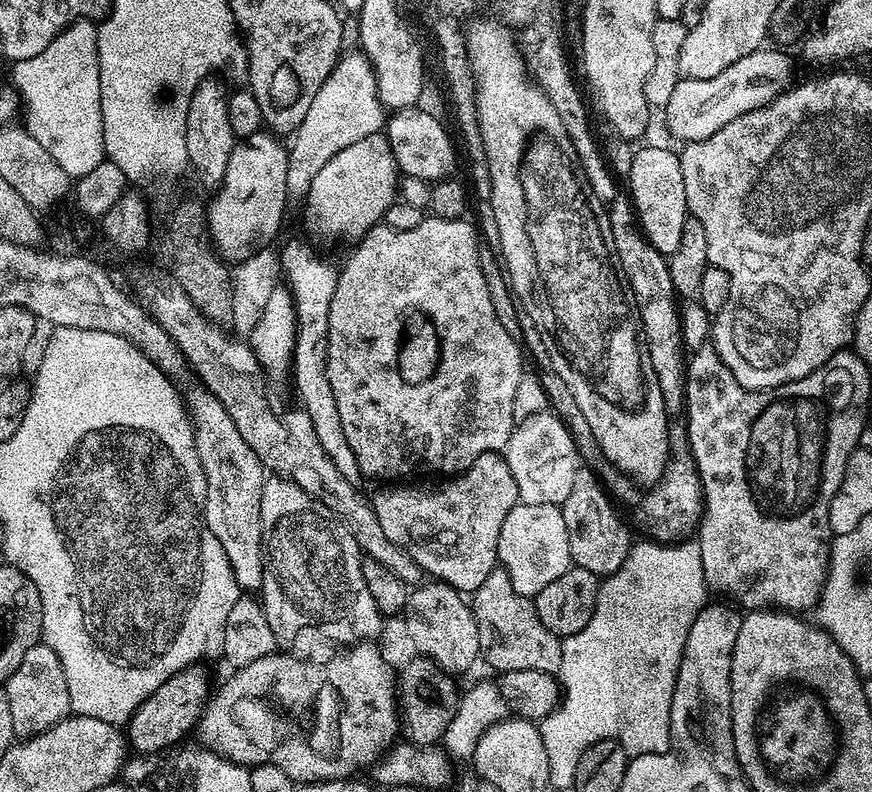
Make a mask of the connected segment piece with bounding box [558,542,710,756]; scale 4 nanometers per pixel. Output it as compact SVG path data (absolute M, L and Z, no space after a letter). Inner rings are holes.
M637 543L622 567L599 585L592 615L582 630L573 636L563 637L558 671L562 693L559 704L588 706L588 710L634 712L634 716L640 718L640 734L644 742L638 744L638 756L662 754L670 748L670 706L676 671L680 669L680 655L694 618L710 596L710 589L704 582L700 549L695 543L643 543Z

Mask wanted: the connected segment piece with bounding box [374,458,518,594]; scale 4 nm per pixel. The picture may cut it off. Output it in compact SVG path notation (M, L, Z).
M488 458L477 460L463 472L440 482L444 484L438 485L437 488L385 487L388 489L374 500L378 521L386 538L408 552L410 558L431 579L450 584L461 594L474 593L496 566L495 546L499 538L498 528L510 514L510 510L518 504L514 484L506 482L505 465L500 462L491 464L490 461Z

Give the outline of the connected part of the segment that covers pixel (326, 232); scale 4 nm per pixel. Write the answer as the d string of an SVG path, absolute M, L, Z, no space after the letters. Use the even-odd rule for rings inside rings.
M377 134L338 150L314 178L304 208L308 228L320 236L359 238L384 219L384 212L398 196L398 169L387 135Z

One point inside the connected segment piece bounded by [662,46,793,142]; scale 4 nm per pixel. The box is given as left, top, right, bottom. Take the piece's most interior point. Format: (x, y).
(698, 108)

